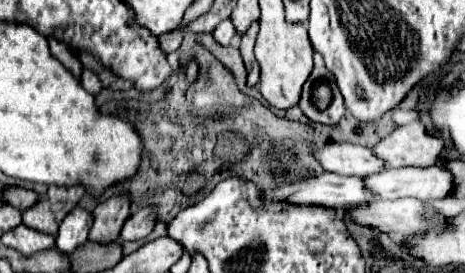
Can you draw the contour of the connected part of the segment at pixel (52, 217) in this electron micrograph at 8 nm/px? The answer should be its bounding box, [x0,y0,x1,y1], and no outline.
[23,185,85,237]

